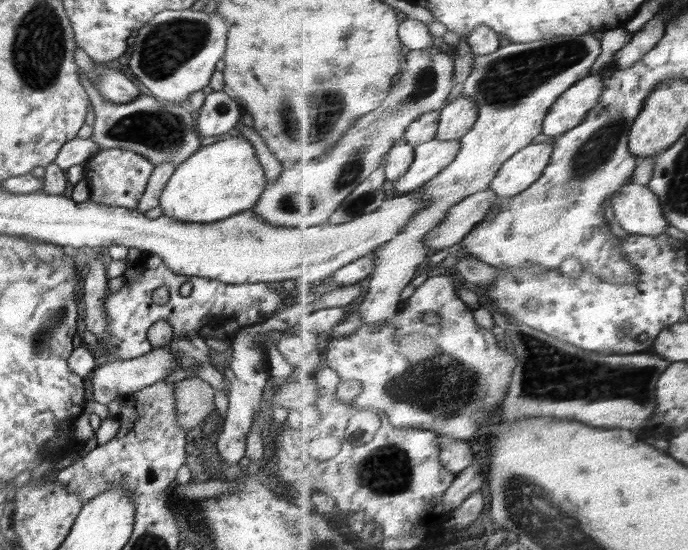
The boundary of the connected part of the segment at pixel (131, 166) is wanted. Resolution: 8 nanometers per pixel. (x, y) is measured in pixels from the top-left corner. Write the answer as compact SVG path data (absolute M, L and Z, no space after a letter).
M107 148L86 161L83 166L84 179L88 181L89 200L96 204L136 210L139 199L145 194L148 180L154 171L154 163L131 150Z

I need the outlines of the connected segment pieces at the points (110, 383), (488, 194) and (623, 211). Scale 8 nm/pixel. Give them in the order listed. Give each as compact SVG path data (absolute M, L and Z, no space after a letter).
M169 346L154 347L150 353L128 360L102 360L89 377L94 402L108 406L110 402L118 397L128 398L130 394L138 392L158 382L158 380L166 379L169 375L168 370L172 370L176 366L176 361L174 360L176 360L176 353Z
M491 189L478 192L464 199L447 213L447 220L440 223L428 233L426 244L432 252L448 250L456 244L461 244L465 236L476 230L480 223L490 214L490 208L498 202L496 192Z
M630 182L613 198L613 207L616 221L629 234L660 236L670 228L658 194L648 185Z

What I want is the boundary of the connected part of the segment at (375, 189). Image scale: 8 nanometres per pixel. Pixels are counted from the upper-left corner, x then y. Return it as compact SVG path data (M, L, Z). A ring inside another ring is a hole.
M384 159L383 166L372 173L370 178L360 184L360 187L346 200L346 203L332 216L329 223L344 224L357 220L360 216L378 212L383 207L386 198L386 164Z

